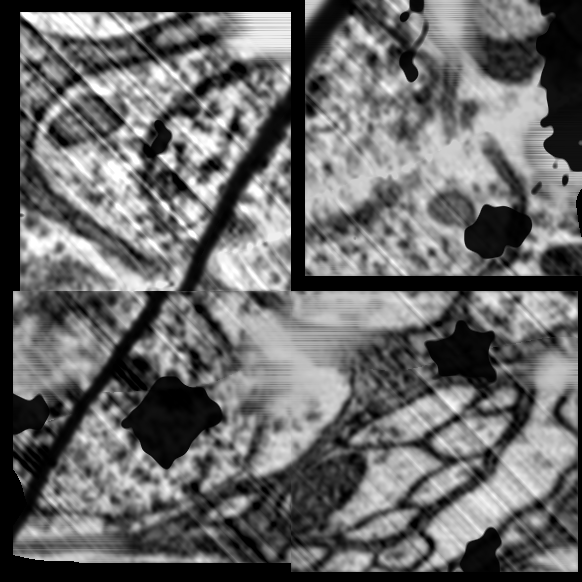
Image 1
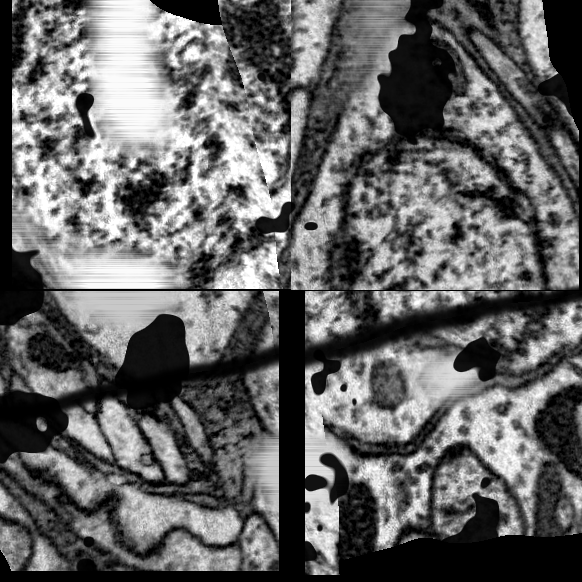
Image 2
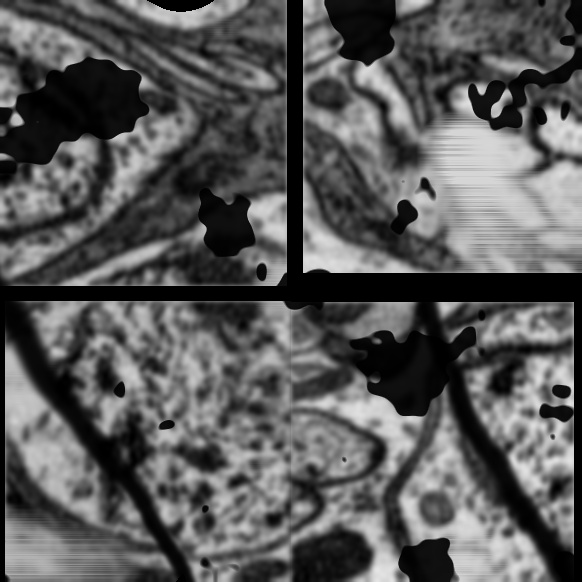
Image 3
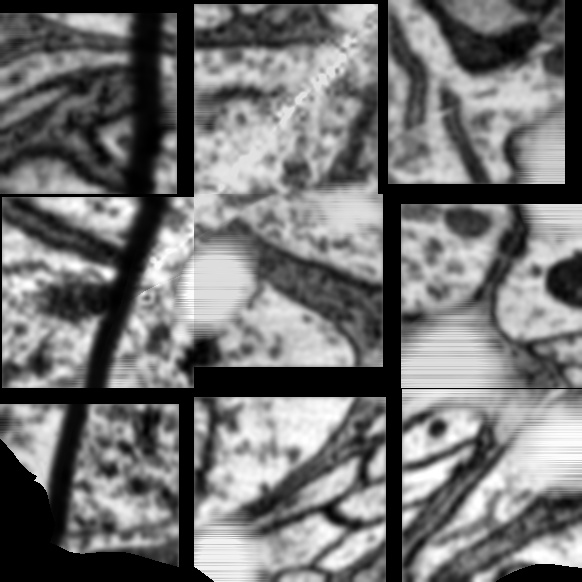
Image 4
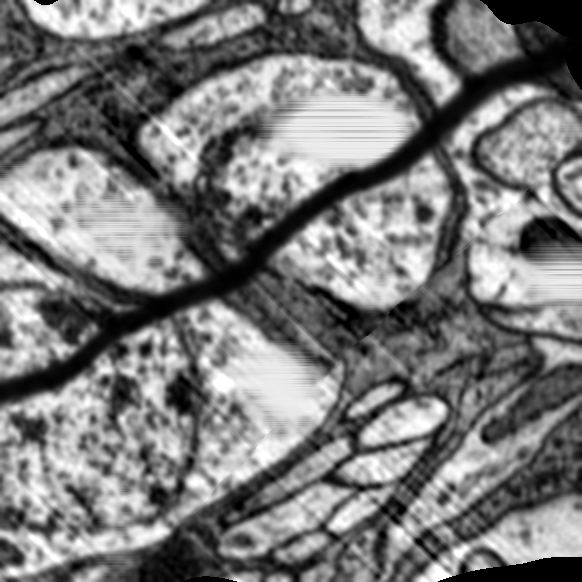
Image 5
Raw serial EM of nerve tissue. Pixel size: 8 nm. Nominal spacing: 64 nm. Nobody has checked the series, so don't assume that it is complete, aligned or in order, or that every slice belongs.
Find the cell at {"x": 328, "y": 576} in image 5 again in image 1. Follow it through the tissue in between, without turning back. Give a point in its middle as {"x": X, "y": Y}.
{"x": 403, "y": 556}

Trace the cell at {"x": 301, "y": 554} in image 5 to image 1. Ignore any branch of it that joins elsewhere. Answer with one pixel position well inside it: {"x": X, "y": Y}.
{"x": 390, "y": 526}

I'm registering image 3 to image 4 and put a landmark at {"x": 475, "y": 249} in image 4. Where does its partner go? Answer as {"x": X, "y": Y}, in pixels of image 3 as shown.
{"x": 431, "y": 534}

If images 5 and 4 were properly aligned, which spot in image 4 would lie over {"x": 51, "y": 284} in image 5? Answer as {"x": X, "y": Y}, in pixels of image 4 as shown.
{"x": 58, "y": 270}

